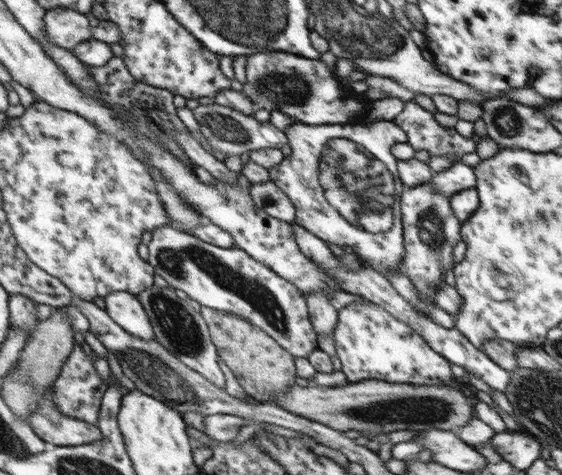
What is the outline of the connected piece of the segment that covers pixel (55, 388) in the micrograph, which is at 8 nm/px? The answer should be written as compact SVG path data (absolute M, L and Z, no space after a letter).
M80 343L80 346L75 345L70 358L64 363L62 373L51 386L55 405L64 415L98 425L103 396L106 394L106 383L97 374L96 368L92 367L90 356L84 352L84 343Z

